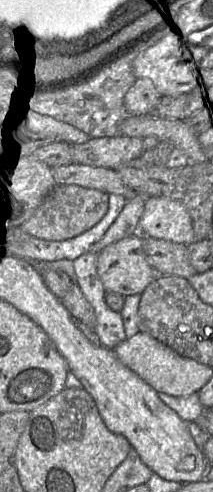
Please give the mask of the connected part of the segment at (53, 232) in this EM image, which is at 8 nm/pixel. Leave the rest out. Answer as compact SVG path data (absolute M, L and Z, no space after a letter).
M57 185L23 225L32 236L47 241L71 239L95 226L107 213L109 194L78 185Z

